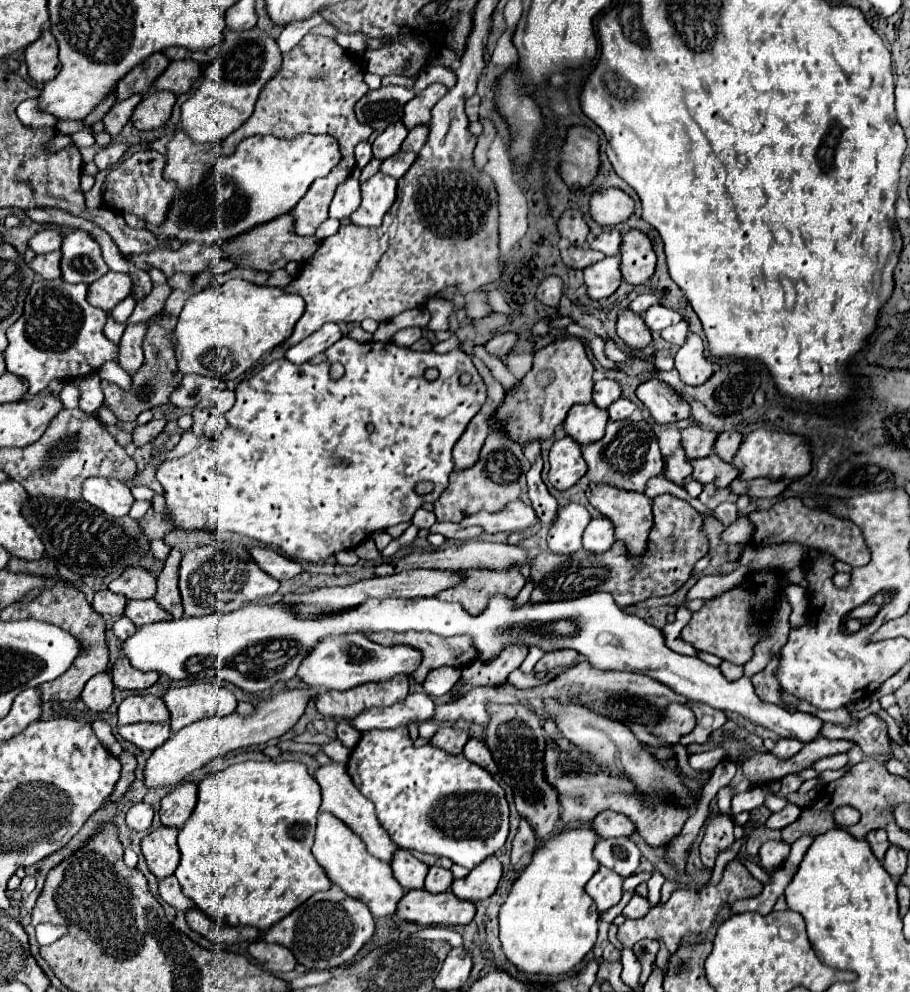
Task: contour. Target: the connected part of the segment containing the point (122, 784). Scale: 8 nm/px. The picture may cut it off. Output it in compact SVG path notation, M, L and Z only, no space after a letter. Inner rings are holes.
M124 750L124 752L120 754L120 762L122 762L122 776L120 776L120 780L118 780L118 784L116 784L114 794L110 796L110 800L118 800L118 798L128 790L128 786L130 786L132 780L134 780L134 768L136 768L136 758L134 758L134 754Z

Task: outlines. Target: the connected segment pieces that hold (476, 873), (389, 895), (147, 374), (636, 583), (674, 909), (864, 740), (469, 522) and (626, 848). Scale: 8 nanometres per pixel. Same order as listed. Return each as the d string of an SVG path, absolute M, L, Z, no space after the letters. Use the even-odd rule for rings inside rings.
M490 856L488 860L480 862L476 868L472 868L466 878L454 880L452 892L454 892L454 896L470 900L470 902L484 900L494 894L500 878L502 878L502 864L494 856Z
M320 812L318 814L318 826L316 826L316 840L312 846L312 854L318 860L318 864L326 870L328 878L338 884L348 896L362 900L372 916L390 916L396 910L396 904L400 902L400 898L404 896L404 890L400 888L400 884L396 884L396 878L392 876L392 868L388 864L384 864L382 860L372 858L366 848L364 842L336 816L328 814L328 812Z
M158 316L144 338L144 366L138 370L138 374L132 378L134 390L132 392L122 392L118 386L110 382L102 382L104 388L104 402L112 408L114 416L122 422L126 420L136 420L136 416L144 410L150 410L154 406L162 406L170 402L170 394L176 390L176 386L182 382L182 372L176 366L176 354L174 354L174 342L172 334L176 328L176 318L168 316Z
M672 494L656 496L652 506L654 528L650 532L648 554L642 564L632 564L620 542L616 542L606 554L590 554L582 550L576 556L556 556L552 552L542 552L530 568L536 584L530 600L570 600L588 592L606 590L614 596L616 604L626 608L650 596L666 596L676 592L690 578L694 564L708 552L708 540L700 534L702 518L686 500Z
M734 860L734 864L728 864L724 870L724 876L720 880L720 884L710 886L708 890L700 890L700 892L692 892L692 890L676 890L672 892L670 900L666 904L658 904L654 906L644 918L636 918L636 920L626 920L618 926L618 940L622 942L624 948L632 948L638 940L642 938L652 938L652 940L662 940L668 948L670 954L674 954L674 950L678 950L680 942L688 936L688 934L704 934L716 914L724 908L734 904L736 900L744 900L748 896L758 896L762 892L764 884L760 880L756 880L746 868L744 864L740 864L738 860Z
M868 714L858 726L824 724L824 736L850 740L850 742L858 744L866 756L878 754L880 744L892 744L890 736L888 736L888 724L876 714Z
M516 500L504 508L504 512L478 512L460 522L462 528L468 526L482 526L484 532L494 534L494 532L522 532L526 528L532 528L538 524L538 516L532 510L532 506L524 504L522 500Z
M600 838L594 846L594 858L618 872L620 876L630 876L640 864L640 850L630 838Z

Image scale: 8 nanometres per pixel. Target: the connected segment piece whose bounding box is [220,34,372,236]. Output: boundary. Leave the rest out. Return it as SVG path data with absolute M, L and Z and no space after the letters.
M306 34L298 46L282 54L282 68L260 92L254 114L220 146L222 156L230 156L242 138L256 134L272 134L282 138L290 138L294 134L330 134L340 142L340 164L334 168L334 172L330 172L330 176L316 180L316 184L312 184L296 208L288 212L294 218L294 232L300 236L314 234L318 226L328 218L328 206L338 184L342 184L352 174L356 164L354 146L368 140L372 134L372 128L360 124L354 116L354 104L366 92L368 84L364 82L364 64L352 52L346 52L342 46L338 46L334 38Z

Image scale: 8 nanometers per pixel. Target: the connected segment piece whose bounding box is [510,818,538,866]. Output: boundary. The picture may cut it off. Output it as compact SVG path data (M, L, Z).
M526 818L520 820L520 826L518 826L518 832L512 840L512 850L510 850L510 862L512 866L518 864L518 860L524 856L524 854L532 854L538 846L538 838L536 834L532 832L532 826L528 826L530 822Z

